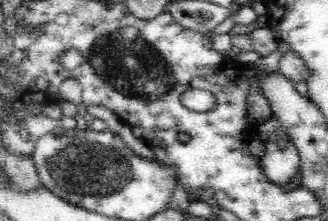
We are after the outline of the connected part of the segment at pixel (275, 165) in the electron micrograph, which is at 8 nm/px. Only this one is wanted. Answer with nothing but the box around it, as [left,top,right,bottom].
[262,143,301,184]

